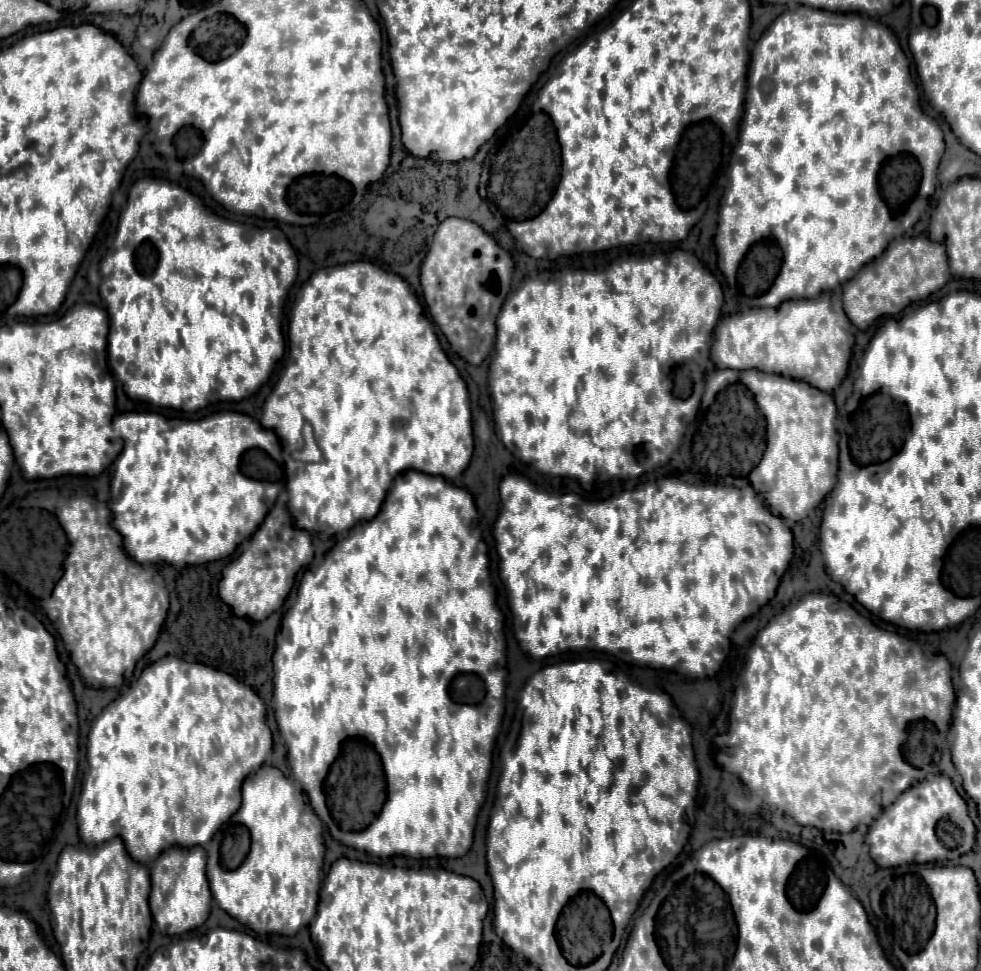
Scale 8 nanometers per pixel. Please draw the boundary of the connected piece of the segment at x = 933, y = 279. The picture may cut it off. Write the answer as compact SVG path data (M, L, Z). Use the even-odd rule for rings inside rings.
M925 234L915 236L915 238L901 238L891 242L887 252L872 262L866 264L855 278L851 278L843 286L843 306L845 314L857 328L867 328L871 322L875 322L879 316L885 314L897 314L909 304L927 299L929 294L941 290L949 278L949 262L947 262L947 252L945 246L939 242L931 242Z

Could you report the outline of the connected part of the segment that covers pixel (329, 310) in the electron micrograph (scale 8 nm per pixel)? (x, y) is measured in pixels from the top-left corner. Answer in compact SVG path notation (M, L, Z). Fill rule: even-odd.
M351 262L351 264L341 264L335 268L323 268L321 272L315 272L309 282L303 286L293 314L291 314L291 324L289 324L289 362L285 366L285 372L281 374L277 382L277 386L273 388L273 392L269 394L265 406L263 406L263 416L261 416L261 426L263 428L271 428L277 432L281 446L283 446L283 458L285 458L285 466L287 466L287 476L289 476L289 484L287 484L287 492L289 492L289 510L291 516L295 518L295 526L309 530L309 532L317 532L321 538L329 538L335 536L337 532L349 530L355 522L359 522L361 518L375 518L375 514L379 512L379 506L395 478L395 474L413 468L413 470L421 470L425 474L433 474L433 476L443 476L447 480L455 480L459 470L463 472L469 466L471 454L473 454L473 428L471 428L471 402L469 402L469 392L465 386L465 380L459 376L459 370L453 368L453 362L447 358L445 350L441 348L441 342L433 330L433 322L425 316L423 306L419 304L417 296L413 294L411 286L399 276L399 274L391 274L381 270L379 266L371 264L371 262ZM303 424L311 424L313 432L315 432L315 440L321 451L322 459L317 462L301 462L297 464L297 460L291 458L291 452L301 450L303 448L303 436L301 436L301 428Z

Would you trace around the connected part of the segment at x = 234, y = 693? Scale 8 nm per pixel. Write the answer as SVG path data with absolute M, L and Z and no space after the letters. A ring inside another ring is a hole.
M165 656L159 662L149 664L141 672L141 676L131 683L128 690L111 702L95 718L95 722L89 730L87 762L89 762L91 770L83 780L83 790L81 790L81 798L79 798L79 806L77 806L79 836L83 842L99 844L99 842L105 842L119 834L119 836L123 836L129 854L139 862L153 860L159 856L161 850L171 848L171 846L183 846L183 848L201 846L211 840L211 836L219 830L219 826L223 822L227 822L231 818L231 814L235 814L235 810L239 808L239 802L241 802L243 780L267 760L267 756L271 754L271 748L273 748L273 736L271 736L269 726L265 724L265 704L263 704L263 698L253 688L245 686L235 676L215 670L211 666L205 666L199 662L185 662L175 656Z

